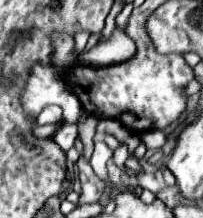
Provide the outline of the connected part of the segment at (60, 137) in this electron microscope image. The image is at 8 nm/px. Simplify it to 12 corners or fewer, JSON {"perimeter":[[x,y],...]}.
{"perimeter":[[62,123],[54,141],[66,151],[78,137],[78,123]]}

